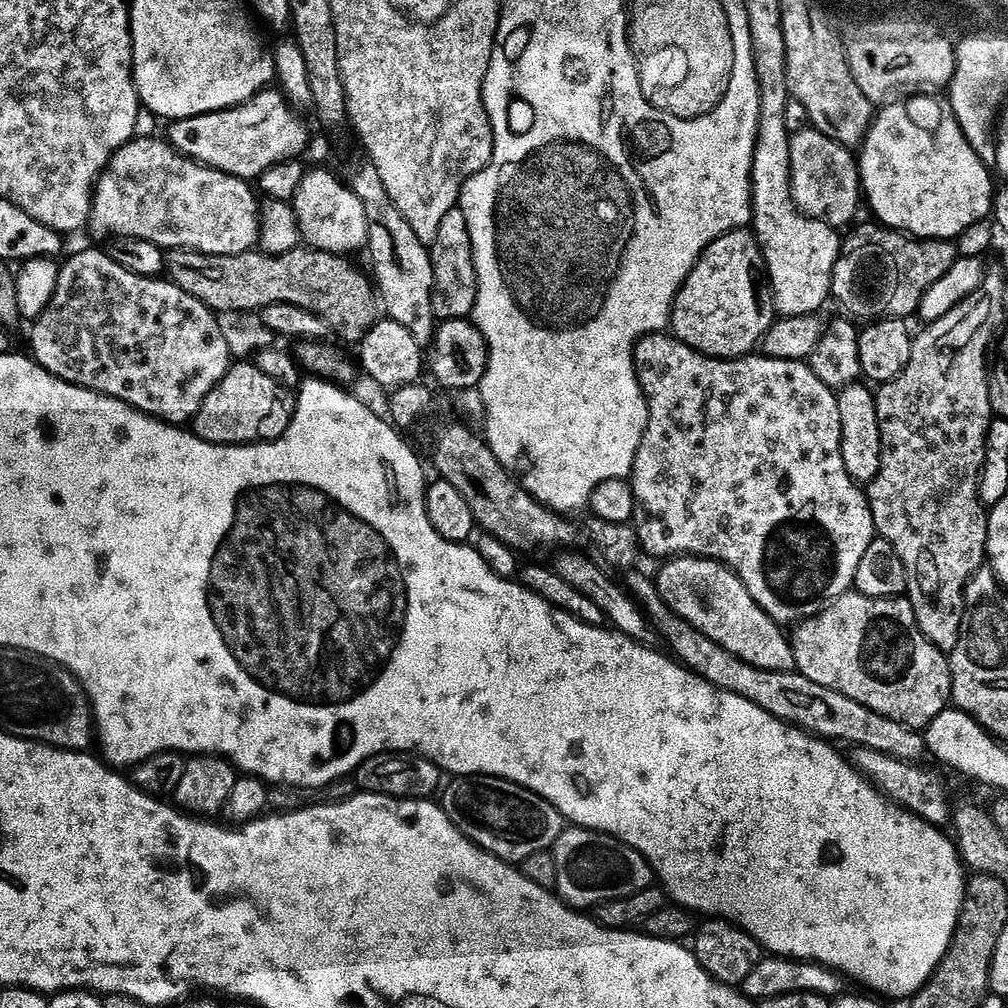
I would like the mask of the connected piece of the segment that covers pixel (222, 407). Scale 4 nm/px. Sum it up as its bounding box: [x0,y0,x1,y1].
[194,362,296,444]

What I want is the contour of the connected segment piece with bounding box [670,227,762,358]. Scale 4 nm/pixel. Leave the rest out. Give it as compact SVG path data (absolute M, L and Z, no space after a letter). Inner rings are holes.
M747 227L735 228L725 236L719 236L710 247L700 255L686 283L676 297L670 323L676 339L691 344L700 352L717 358L723 357L724 344L720 340L711 340L708 332L700 328L700 315L720 316L724 308L732 307L740 311L744 322L751 321L756 307L760 305L761 293L756 293L756 267L761 267L762 253L755 231Z

